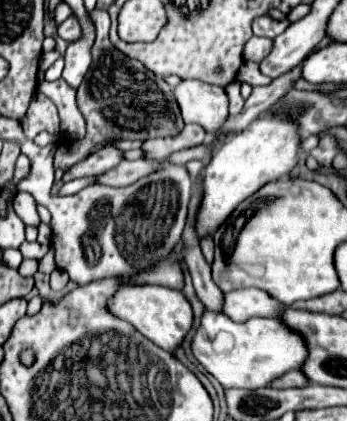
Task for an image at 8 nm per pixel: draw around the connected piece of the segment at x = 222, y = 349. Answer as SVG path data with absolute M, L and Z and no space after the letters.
M204 312L202 316L202 324L194 334L192 340L192 350L194 356L198 358L198 362L224 386L224 388L248 388L248 390L256 390L256 388L264 388L268 386L272 380L280 378L284 372L302 368L304 358L308 358L308 346L304 344L304 336L300 336L296 330L288 330L288 326L284 324L284 320L278 318L252 318L248 322L234 322L228 320L228 316L224 314L216 314L216 312Z

